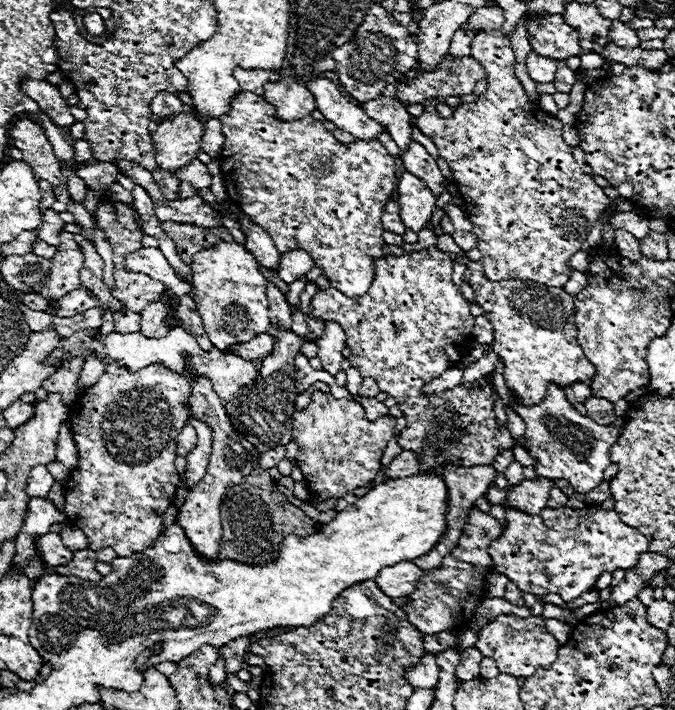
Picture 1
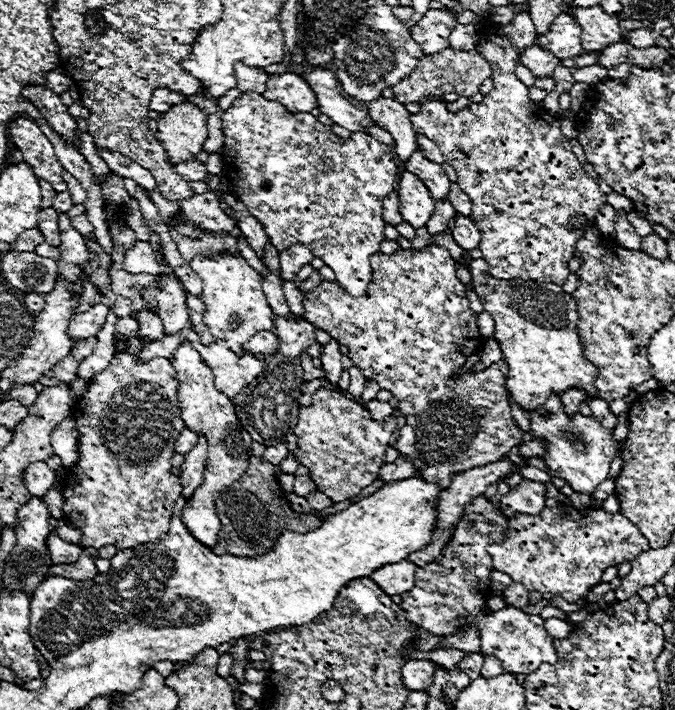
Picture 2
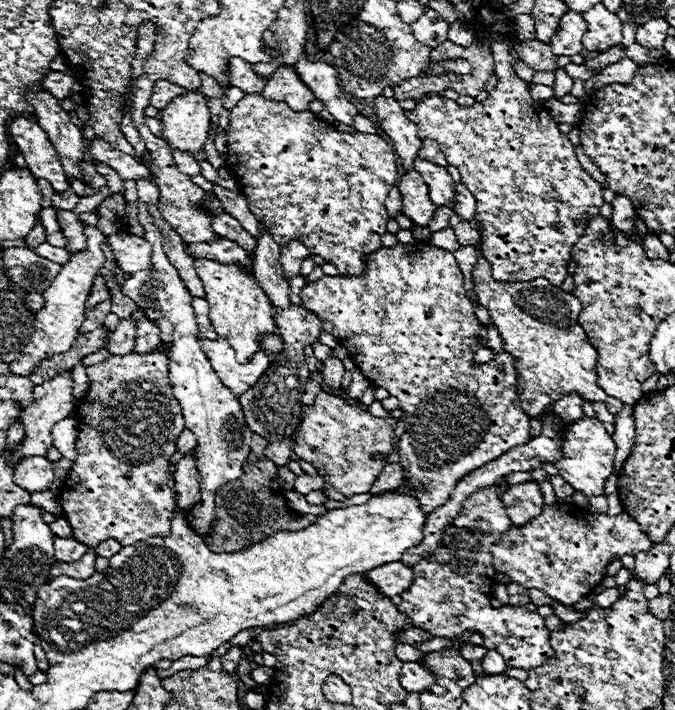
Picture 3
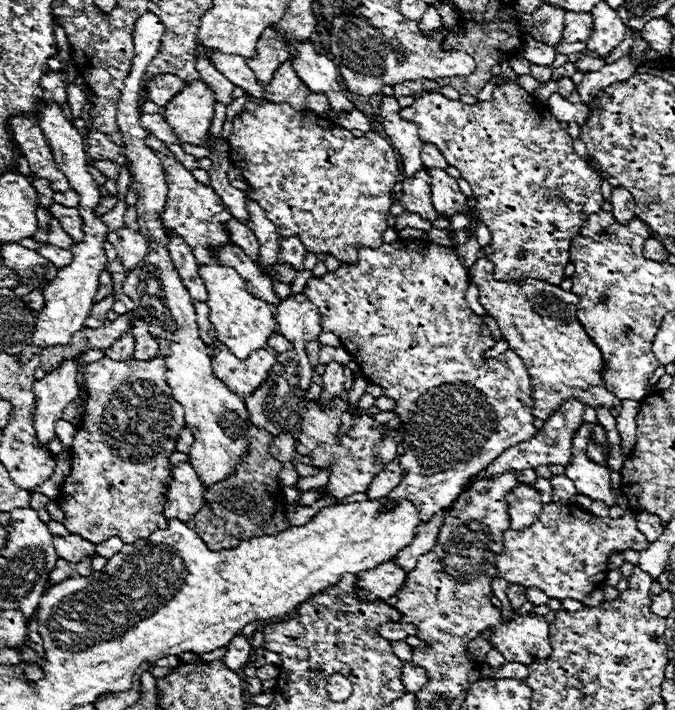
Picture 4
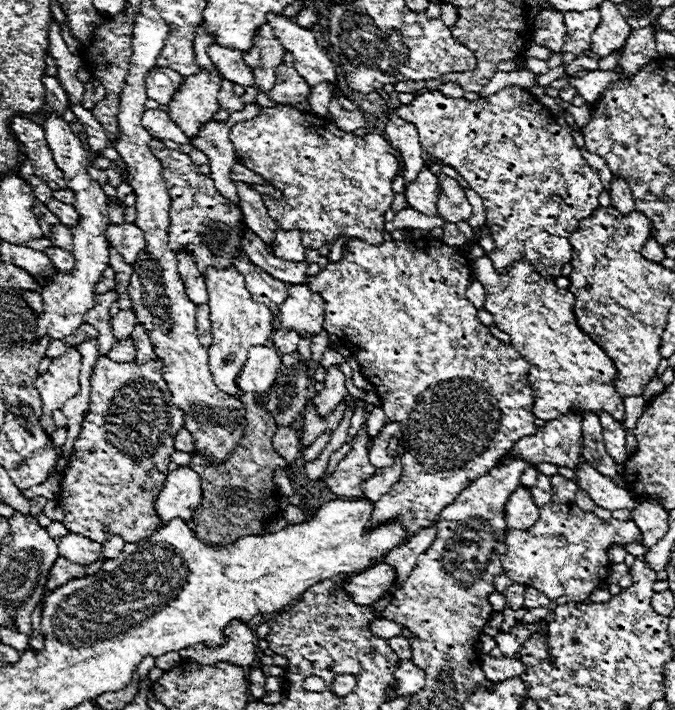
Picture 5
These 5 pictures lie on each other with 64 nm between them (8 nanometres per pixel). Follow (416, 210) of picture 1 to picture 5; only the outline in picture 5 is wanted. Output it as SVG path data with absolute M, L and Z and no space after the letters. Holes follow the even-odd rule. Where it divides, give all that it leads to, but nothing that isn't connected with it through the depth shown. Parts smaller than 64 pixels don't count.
M424 168L424 172L420 172L416 176L414 182L410 182L404 190L406 202L410 208L426 214L426 216L436 216L436 198L438 198L438 178Z

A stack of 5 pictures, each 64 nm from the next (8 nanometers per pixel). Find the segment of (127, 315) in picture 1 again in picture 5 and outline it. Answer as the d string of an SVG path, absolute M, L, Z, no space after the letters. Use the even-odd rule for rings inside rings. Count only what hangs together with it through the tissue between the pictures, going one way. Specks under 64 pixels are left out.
M128 338L128 340L114 342L112 348L110 348L110 352L106 356L112 358L112 360L116 360L116 362L128 362L128 360L134 360L134 352L136 352L134 342L132 342L132 338Z

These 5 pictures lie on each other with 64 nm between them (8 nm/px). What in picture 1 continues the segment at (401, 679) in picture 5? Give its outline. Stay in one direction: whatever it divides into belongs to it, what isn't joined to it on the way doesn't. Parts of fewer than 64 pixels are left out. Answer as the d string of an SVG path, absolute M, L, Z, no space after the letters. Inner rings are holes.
M424 654L414 668L408 668L406 676L414 688L434 688L438 684L438 672L440 668L436 664L436 656Z

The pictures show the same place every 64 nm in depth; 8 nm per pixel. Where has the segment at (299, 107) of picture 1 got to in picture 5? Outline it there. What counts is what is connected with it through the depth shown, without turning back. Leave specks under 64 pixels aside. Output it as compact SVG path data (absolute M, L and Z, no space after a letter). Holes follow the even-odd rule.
M286 52L282 64L276 68L276 84L268 92L268 98L278 104L298 104L304 102L310 94L310 86L306 80L294 70L292 54Z

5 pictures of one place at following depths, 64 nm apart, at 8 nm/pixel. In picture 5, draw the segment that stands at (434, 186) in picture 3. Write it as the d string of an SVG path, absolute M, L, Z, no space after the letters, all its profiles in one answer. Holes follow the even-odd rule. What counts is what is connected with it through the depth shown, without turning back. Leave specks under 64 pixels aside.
M438 174L438 188L440 188L440 196L436 202L438 216L442 216L446 222L452 224L460 220L468 220L472 216L472 206L468 204L462 186L454 178L446 174Z

